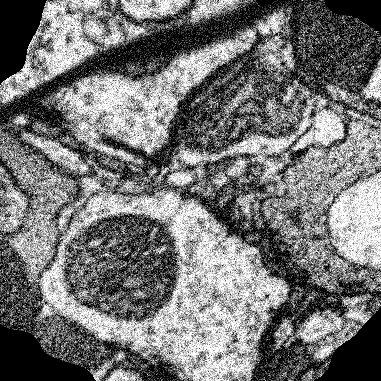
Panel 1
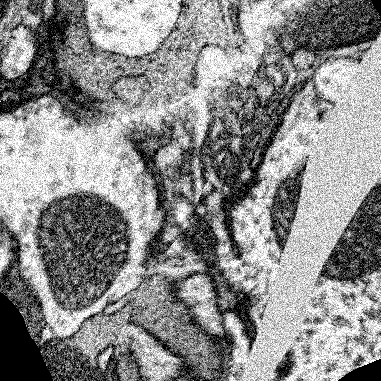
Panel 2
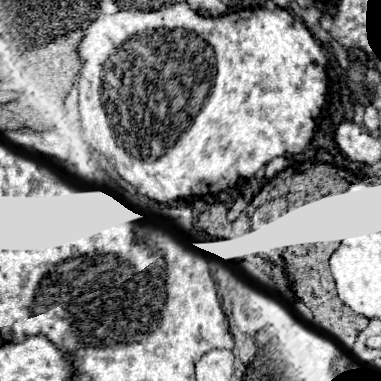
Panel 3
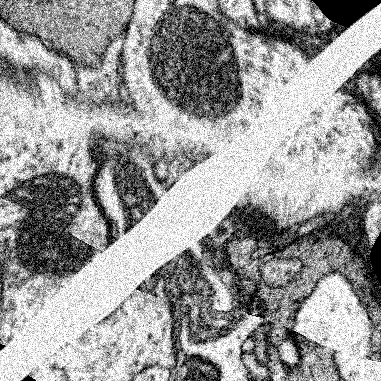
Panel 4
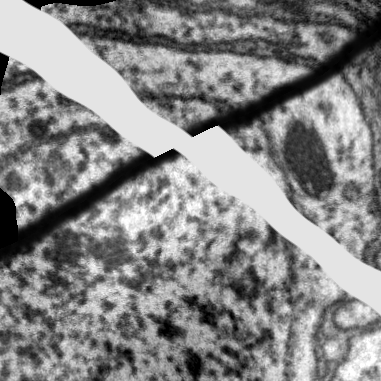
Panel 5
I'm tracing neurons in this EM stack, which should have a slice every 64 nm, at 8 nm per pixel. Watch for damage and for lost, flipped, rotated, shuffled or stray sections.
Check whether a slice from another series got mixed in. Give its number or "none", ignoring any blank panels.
5

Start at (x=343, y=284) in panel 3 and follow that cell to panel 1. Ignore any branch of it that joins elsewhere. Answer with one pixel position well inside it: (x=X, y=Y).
(x=376, y=223)

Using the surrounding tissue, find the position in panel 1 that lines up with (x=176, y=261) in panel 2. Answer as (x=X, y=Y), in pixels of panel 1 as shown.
(x=93, y=180)

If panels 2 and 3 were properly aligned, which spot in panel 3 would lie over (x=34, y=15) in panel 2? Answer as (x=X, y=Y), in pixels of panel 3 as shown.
(x=379, y=165)

